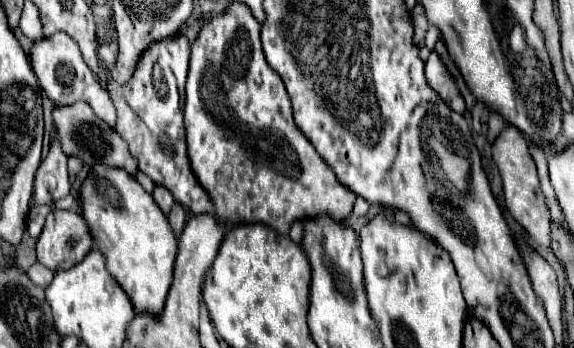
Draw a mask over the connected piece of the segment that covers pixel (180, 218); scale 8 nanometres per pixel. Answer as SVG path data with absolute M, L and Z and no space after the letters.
M175 202L174 208L170 212L170 226L176 234L180 234L184 224L186 224L186 208L180 202Z

